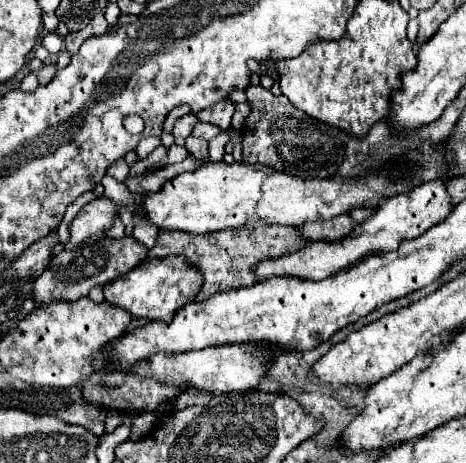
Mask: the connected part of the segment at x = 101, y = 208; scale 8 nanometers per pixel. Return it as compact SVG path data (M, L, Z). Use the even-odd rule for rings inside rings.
M101 196L93 200L71 222L69 240L65 244L65 250L75 248L77 244L85 242L89 236L103 236L103 232L113 224L115 218L117 218L117 206L109 198Z

